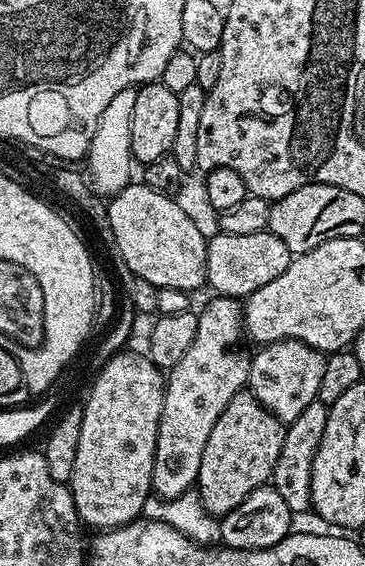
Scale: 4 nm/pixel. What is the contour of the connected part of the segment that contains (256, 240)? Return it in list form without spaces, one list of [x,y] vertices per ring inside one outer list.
[[[222,231],[216,232],[216,237],[213,236],[207,242],[207,254],[205,255],[205,271],[207,272],[206,284],[211,285],[211,293],[221,297],[233,297],[236,299],[245,299],[253,291],[257,291],[261,287],[265,287],[265,283],[273,283],[273,279],[277,279],[277,275],[281,275],[281,271],[285,271],[289,267],[293,254],[289,251],[289,247],[285,247],[285,243],[281,243],[281,239],[277,239],[277,235],[273,235],[270,231],[254,233],[253,235],[233,235]]]

